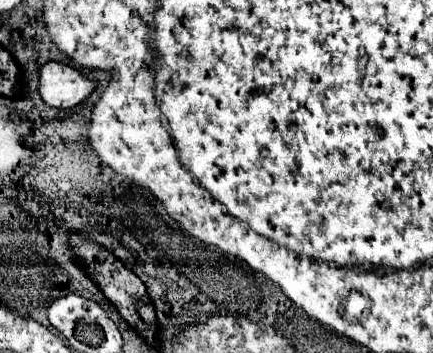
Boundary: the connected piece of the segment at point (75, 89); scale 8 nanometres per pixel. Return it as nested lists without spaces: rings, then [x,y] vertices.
[[[49,61],[39,67],[39,95],[49,107],[71,109],[87,99],[93,89],[95,83],[69,65]]]

